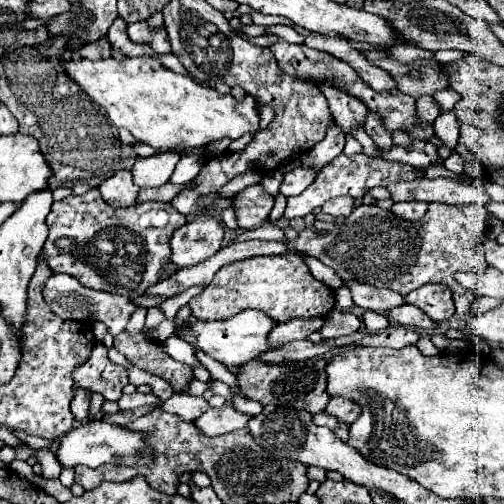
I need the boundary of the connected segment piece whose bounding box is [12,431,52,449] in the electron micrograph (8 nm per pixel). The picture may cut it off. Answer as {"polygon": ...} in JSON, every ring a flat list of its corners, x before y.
{"polygon":[[12,431,12,433,14,433,18,439,22,439,22,441,32,449,49,448,52,444,51,440,34,437,34,435,26,435,24,431]]}

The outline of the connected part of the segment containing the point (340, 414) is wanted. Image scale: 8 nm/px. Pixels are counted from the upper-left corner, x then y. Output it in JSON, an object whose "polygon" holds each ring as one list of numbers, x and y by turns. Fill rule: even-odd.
{"polygon":[[332,397,326,407,326,413,338,417,346,425,352,425,360,417,360,407,358,407,358,403,350,403,350,399]]}

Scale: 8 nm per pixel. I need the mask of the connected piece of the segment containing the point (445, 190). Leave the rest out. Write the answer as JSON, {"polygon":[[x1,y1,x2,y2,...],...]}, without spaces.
{"polygon":[[416,179,388,185,394,201,436,201,446,205,486,205,490,201,484,187,476,183,456,183,452,179]]}

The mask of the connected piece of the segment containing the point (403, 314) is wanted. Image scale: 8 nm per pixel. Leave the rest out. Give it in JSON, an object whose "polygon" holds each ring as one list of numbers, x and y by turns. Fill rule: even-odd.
{"polygon":[[404,305,404,307,396,307,392,311,388,311,388,317,394,319,400,325,406,327,414,327,414,329,436,329,438,323,432,321,428,315,424,315,424,311,420,311,414,305]]}

